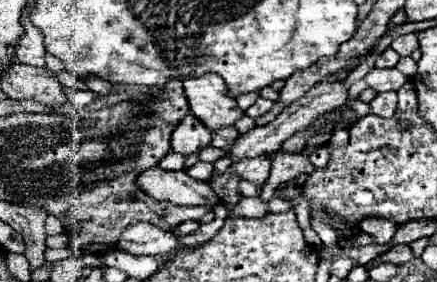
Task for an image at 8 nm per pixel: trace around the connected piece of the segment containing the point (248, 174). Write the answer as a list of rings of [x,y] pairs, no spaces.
[[[260,155],[260,157],[254,157],[254,159],[244,159],[244,161],[238,161],[230,167],[238,177],[246,179],[246,181],[252,181],[252,183],[264,183],[268,179],[268,171],[270,171],[270,161],[268,157]]]

